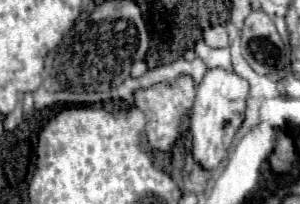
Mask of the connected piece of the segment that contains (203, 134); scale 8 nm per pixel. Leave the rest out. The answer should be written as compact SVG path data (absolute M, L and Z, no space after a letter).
M222 68L208 70L204 80L198 84L196 100L190 110L190 134L192 134L192 156L202 168L214 170L228 154L230 142L244 122L246 98L248 82L238 74Z

